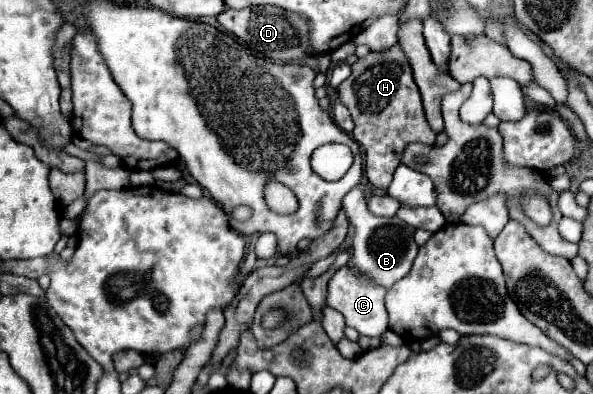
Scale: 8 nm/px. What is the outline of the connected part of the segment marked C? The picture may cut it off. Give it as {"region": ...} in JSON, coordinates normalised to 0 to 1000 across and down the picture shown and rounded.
{"region":[[[577,675],[553,716],[553,777],[577,792],[583,807],[583,822],[600,832],[610,853],[644,853],[654,838],[654,792],[648,777],[651,736],[627,721],[624,711],[614,711],[610,695],[590,685],[587,675]]]}

